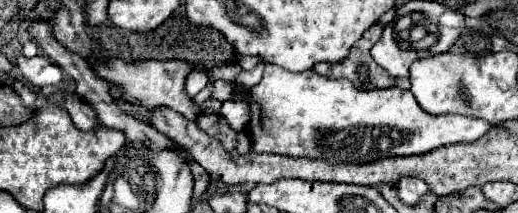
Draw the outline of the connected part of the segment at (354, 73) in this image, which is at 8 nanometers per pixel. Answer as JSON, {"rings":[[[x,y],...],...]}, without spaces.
{"rings":[[[375,23],[369,31],[363,33],[363,37],[351,47],[351,53],[341,63],[317,63],[313,67],[319,75],[329,75],[333,79],[349,79],[357,89],[387,89],[387,87],[399,87],[409,89],[409,79],[393,79],[389,73],[385,73],[369,55],[373,43],[381,37],[383,25]]]}

